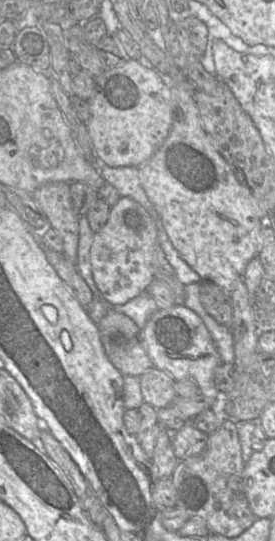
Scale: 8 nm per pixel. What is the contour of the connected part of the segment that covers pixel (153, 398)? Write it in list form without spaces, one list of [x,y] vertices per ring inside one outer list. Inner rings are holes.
[[[152,367],[139,378],[144,402],[156,409],[169,406],[177,396],[176,381],[163,370]]]

